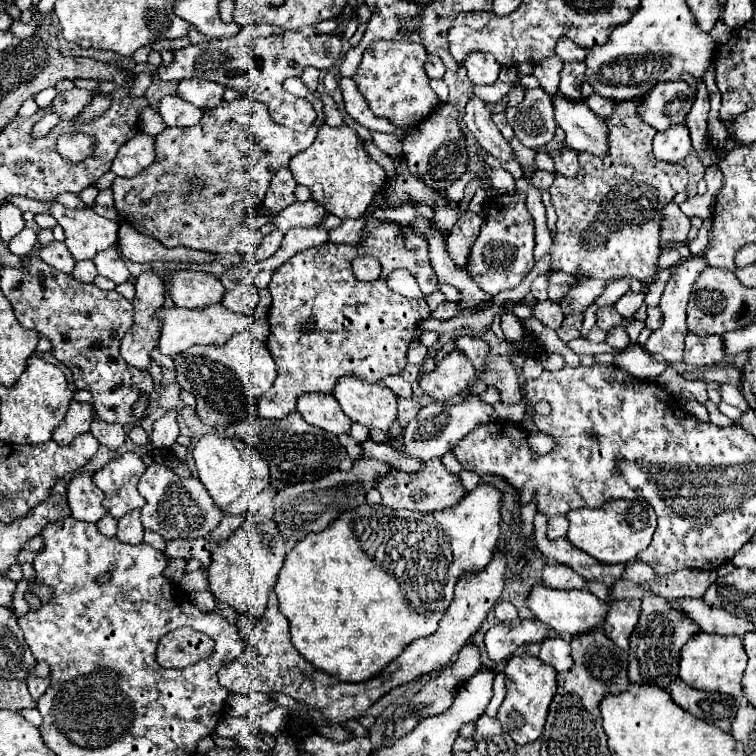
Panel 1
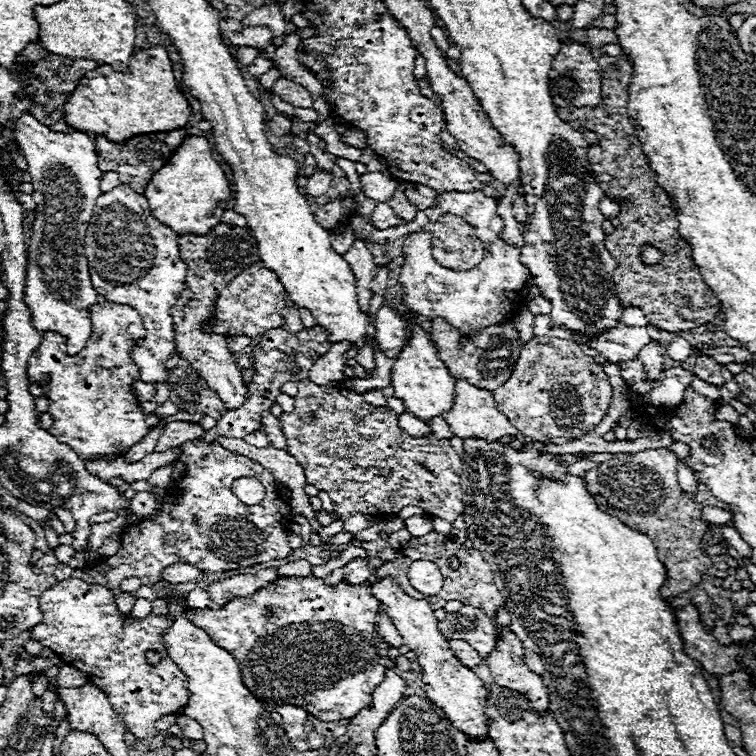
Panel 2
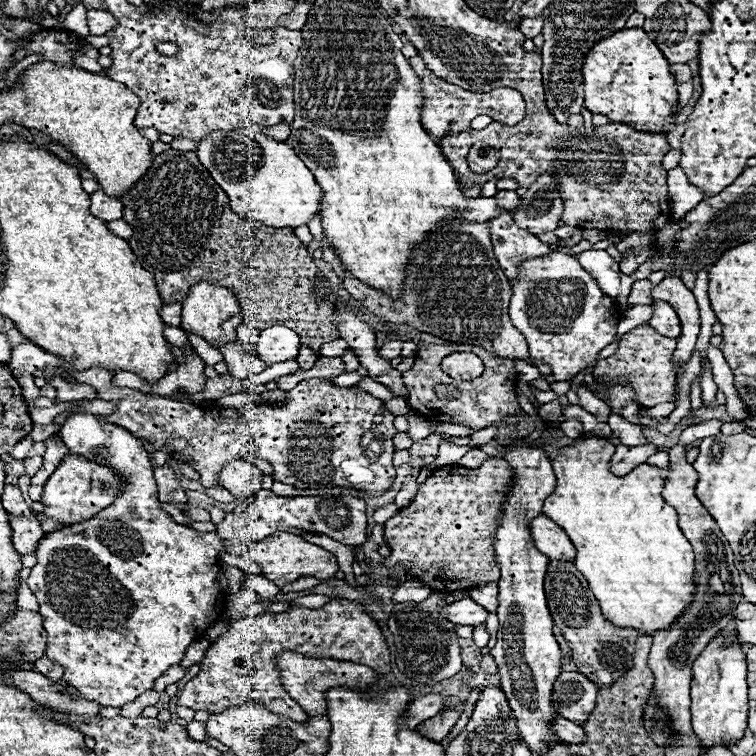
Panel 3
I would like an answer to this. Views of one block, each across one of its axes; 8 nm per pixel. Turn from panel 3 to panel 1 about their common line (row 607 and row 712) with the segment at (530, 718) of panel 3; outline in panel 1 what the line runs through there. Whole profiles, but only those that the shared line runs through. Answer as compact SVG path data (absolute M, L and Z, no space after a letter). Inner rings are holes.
M522 654L508 658L504 666L506 676L506 698L498 710L498 720L502 724L502 730L516 742L516 744L528 744L542 736L542 728L548 714L548 704L552 696L556 694L556 670L544 662L540 662L534 656Z

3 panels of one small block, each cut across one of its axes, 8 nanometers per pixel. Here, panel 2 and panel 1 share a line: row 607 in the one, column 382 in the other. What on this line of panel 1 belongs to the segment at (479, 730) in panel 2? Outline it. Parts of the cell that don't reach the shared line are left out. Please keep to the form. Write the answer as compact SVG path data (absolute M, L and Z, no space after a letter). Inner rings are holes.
M342 376L332 394L354 422L368 428L388 430L396 420L396 394L382 384L368 384L358 376Z

